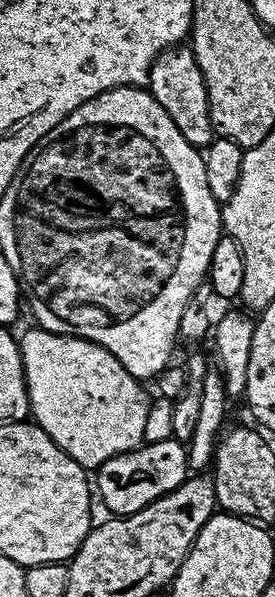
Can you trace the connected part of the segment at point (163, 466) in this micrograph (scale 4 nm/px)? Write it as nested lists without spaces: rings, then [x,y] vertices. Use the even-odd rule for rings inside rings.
[[[172,437],[138,446],[132,446],[117,457],[109,457],[109,461],[105,461],[94,472],[93,487],[97,492],[98,502],[100,499],[111,510],[108,512],[112,516],[137,513],[145,509],[145,505],[157,501],[157,497],[177,489],[177,485],[189,478],[188,448],[180,440]]]

